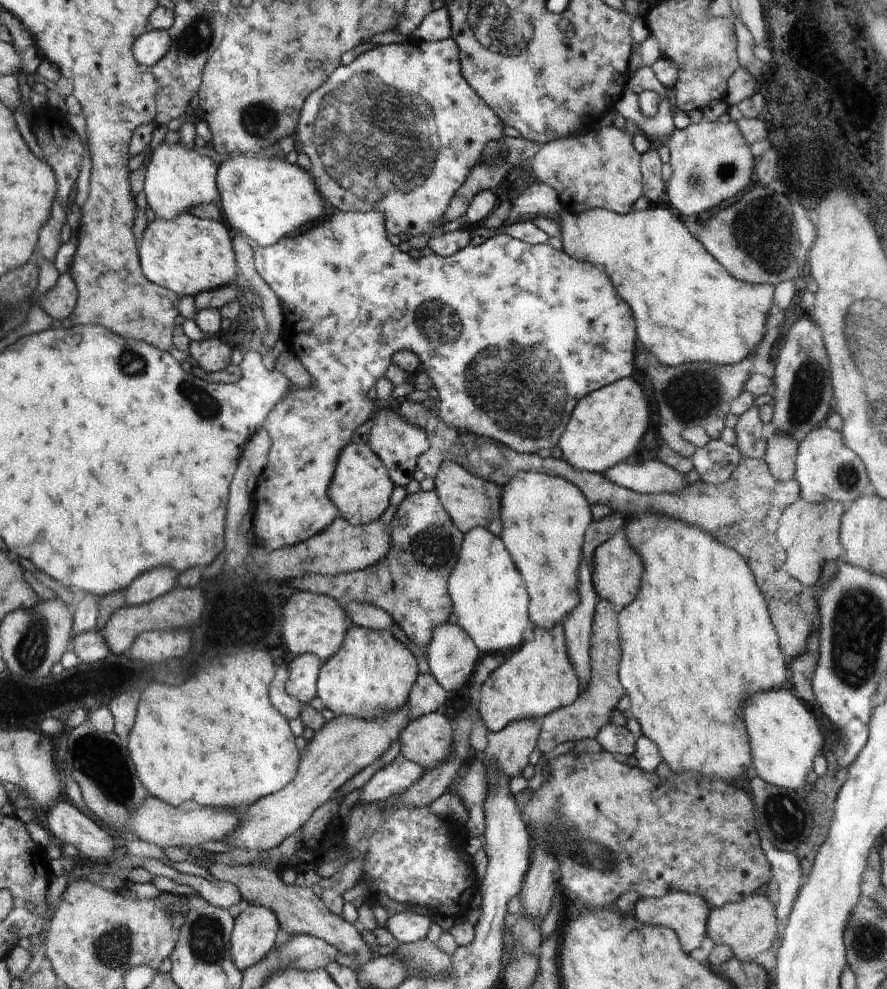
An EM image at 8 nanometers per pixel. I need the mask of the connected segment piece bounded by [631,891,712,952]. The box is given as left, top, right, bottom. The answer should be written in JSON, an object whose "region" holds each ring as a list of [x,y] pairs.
{"region":[[[670,891],[659,897],[640,897],[631,914],[641,923],[668,927],[676,931],[684,952],[692,952],[694,948],[700,948],[702,940],[707,936],[707,920],[711,910],[708,901],[701,896]]]}

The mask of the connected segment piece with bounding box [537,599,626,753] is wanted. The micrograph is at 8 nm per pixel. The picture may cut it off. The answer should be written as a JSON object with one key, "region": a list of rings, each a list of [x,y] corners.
{"region":[[[599,599],[595,606],[595,615],[590,637],[590,680],[580,696],[569,705],[549,712],[541,719],[541,731],[537,740],[537,749],[541,753],[549,752],[567,740],[595,738],[605,724],[611,722],[616,705],[625,694],[620,684],[619,664],[621,661],[621,644],[619,637],[618,610],[612,603]]]}

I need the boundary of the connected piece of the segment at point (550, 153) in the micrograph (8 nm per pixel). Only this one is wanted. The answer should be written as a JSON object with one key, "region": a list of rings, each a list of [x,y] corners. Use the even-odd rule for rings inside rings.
{"region":[[[613,124],[607,127],[590,127],[582,135],[556,139],[542,145],[533,159],[532,170],[539,182],[551,186],[558,195],[564,211],[579,213],[590,209],[603,208],[609,211],[626,214],[632,211],[635,202],[643,196],[641,183],[641,154],[632,145],[633,136]]]}

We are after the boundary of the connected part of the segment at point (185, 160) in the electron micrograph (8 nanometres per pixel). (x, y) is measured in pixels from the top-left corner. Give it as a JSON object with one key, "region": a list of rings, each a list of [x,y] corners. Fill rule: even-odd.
{"region":[[[160,143],[152,151],[142,192],[144,205],[150,206],[156,217],[171,219],[187,212],[187,208],[218,203],[219,192],[216,184],[218,162],[213,157],[205,157],[184,143]]]}

